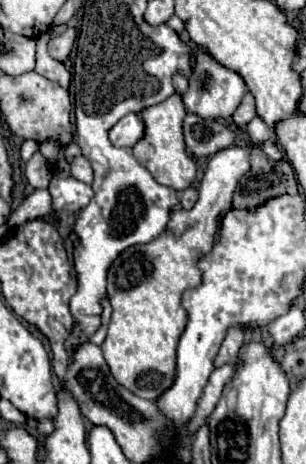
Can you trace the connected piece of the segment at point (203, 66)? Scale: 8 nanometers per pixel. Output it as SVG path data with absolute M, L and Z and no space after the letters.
M196 50L192 56L192 74L188 78L188 90L182 94L184 106L188 112L198 114L200 118L232 118L242 96L248 92L242 76L220 62L216 62L208 52Z

